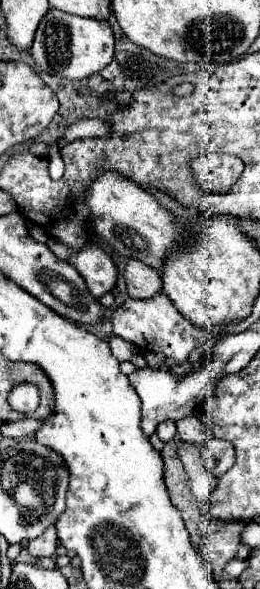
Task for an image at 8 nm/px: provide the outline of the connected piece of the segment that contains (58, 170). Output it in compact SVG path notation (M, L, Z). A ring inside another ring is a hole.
M51 144L48 146L49 149L49 177L53 179L53 181L59 181L61 177L63 177L63 173L65 173L65 163L63 163L63 159L61 159L61 155L59 155L59 148L57 144Z

